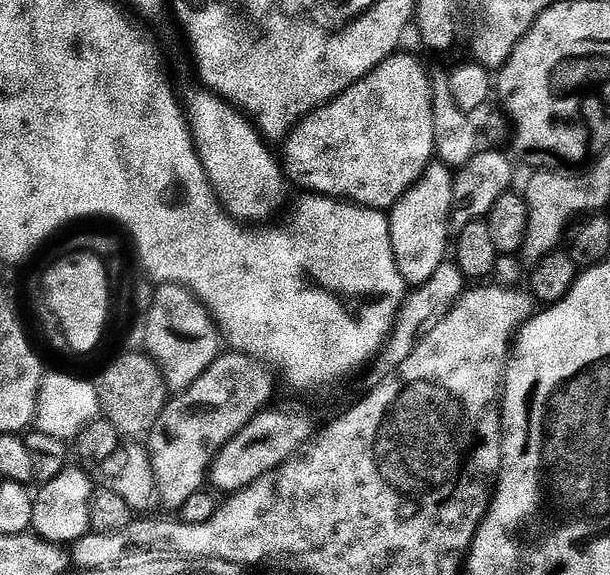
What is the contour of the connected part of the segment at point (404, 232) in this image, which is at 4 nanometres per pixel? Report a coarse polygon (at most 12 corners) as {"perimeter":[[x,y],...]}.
{"perimeter":[[436,160],[388,215],[395,264],[430,280],[450,233],[454,171]]}

